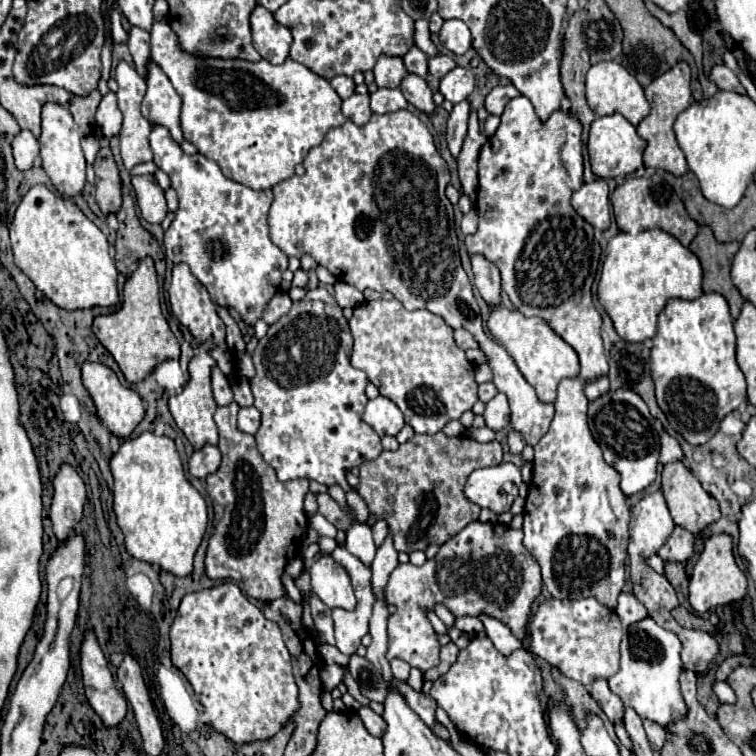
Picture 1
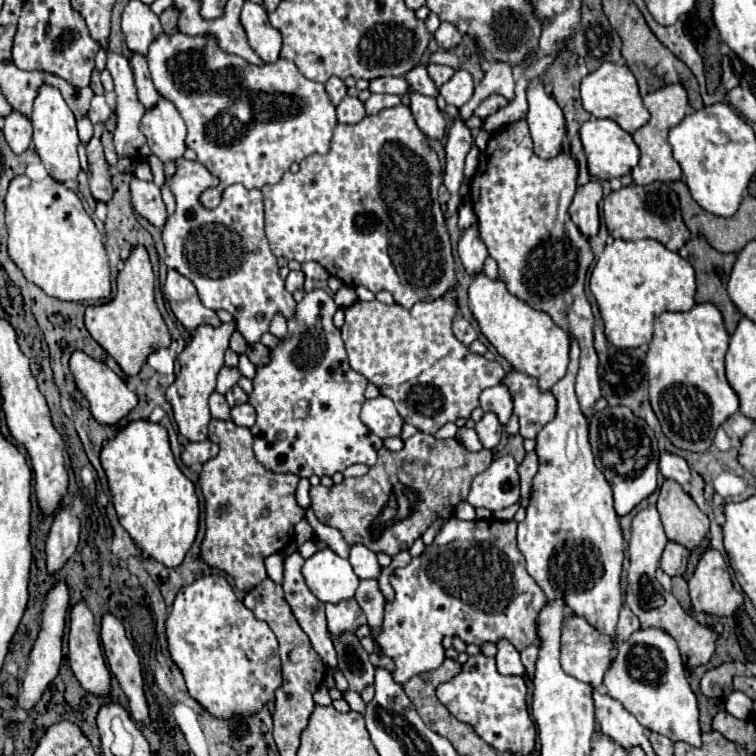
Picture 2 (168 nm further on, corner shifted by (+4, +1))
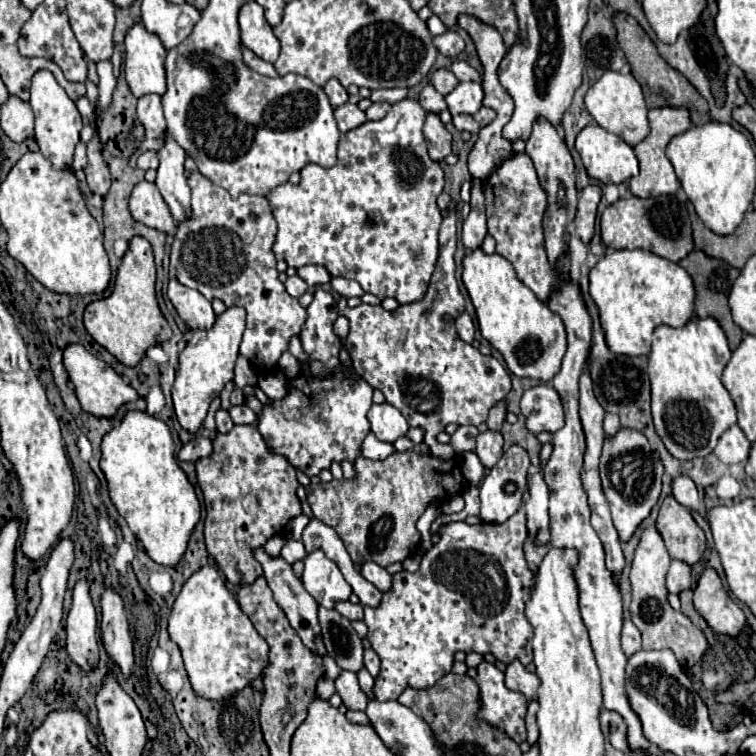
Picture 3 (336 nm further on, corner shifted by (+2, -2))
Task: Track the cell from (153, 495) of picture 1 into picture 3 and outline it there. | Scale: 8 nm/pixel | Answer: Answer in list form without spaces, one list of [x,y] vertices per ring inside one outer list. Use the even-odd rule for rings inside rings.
[[[129,411],[123,417],[123,421],[117,427],[113,427],[111,433],[107,433],[103,437],[101,453],[103,453],[101,455],[101,471],[105,473],[109,497],[111,497],[113,505],[117,507],[119,515],[125,517],[127,525],[137,535],[137,539],[143,543],[147,555],[155,563],[165,565],[165,567],[175,567],[179,563],[179,559],[183,557],[183,553],[187,551],[189,537],[201,515],[201,505],[199,505],[193,485],[189,483],[187,475],[175,461],[175,449],[173,449],[173,439],[171,439],[169,427],[161,419],[151,417],[143,411]]]

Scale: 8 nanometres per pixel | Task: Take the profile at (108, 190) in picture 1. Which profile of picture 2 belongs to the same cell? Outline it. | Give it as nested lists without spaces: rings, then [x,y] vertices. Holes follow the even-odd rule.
[[[91,138],[87,144],[87,160],[89,160],[87,180],[89,180],[93,198],[101,202],[109,202],[113,196],[111,174],[109,174],[109,164],[105,162],[105,156],[103,156],[103,146],[97,138]]]

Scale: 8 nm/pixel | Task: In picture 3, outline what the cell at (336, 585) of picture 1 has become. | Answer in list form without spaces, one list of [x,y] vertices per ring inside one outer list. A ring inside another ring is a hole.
[[[321,549],[305,557],[303,585],[307,593],[325,609],[333,609],[335,603],[347,601],[353,593],[337,563],[331,561]]]

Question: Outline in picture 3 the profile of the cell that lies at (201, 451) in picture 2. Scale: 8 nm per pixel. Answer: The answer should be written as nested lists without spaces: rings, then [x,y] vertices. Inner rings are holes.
[[[197,435],[187,445],[183,445],[183,449],[179,451],[179,461],[193,461],[195,463],[197,459],[209,457],[211,453],[213,453],[211,439],[203,437],[203,435]]]

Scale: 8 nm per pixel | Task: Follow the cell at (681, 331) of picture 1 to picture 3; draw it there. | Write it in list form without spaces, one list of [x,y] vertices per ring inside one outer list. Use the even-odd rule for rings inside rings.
[[[713,317],[693,319],[683,327],[659,325],[648,355],[651,413],[657,435],[677,459],[707,457],[721,433],[737,423],[735,403],[721,383],[721,373],[731,357],[727,337]]]

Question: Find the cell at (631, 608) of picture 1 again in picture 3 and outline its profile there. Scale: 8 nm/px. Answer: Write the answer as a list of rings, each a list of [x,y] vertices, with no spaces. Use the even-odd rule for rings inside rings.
[[[631,619],[623,621],[623,631],[621,631],[621,647],[625,655],[633,655],[635,651],[641,649],[641,633],[633,625]]]

